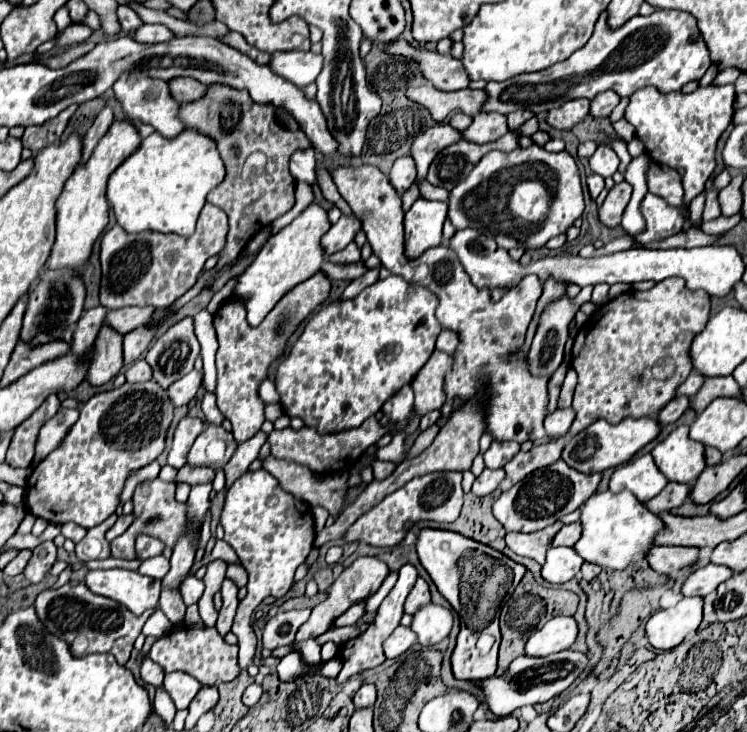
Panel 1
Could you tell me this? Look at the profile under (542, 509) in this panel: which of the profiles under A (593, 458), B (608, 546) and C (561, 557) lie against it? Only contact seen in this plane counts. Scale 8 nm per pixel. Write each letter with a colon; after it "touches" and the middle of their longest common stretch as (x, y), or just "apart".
A: touches (577, 470)
B: touches (585, 500)
C: apart

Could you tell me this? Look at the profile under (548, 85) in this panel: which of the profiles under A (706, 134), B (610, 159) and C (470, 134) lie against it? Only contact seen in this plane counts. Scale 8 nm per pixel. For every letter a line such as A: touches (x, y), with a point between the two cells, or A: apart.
A: touches (655, 89)
B: apart
C: touches (494, 111)

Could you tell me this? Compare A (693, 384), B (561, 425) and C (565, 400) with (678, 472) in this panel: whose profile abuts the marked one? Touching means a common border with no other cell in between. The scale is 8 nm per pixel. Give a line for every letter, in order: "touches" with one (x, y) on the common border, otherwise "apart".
A: apart
B: apart
C: apart

